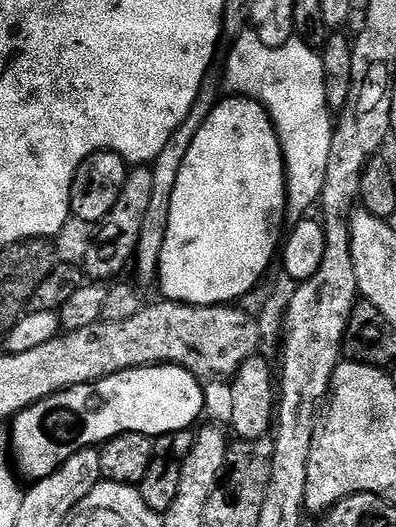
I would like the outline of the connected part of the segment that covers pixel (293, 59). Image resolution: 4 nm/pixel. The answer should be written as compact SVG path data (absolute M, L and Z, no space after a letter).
M245 31L231 43L224 81L235 96L255 99L272 116L284 152L284 172L288 174L287 216L303 218L317 208L326 183L326 163L330 163L334 113L326 99L323 56L299 39L282 47L266 47L255 31Z

